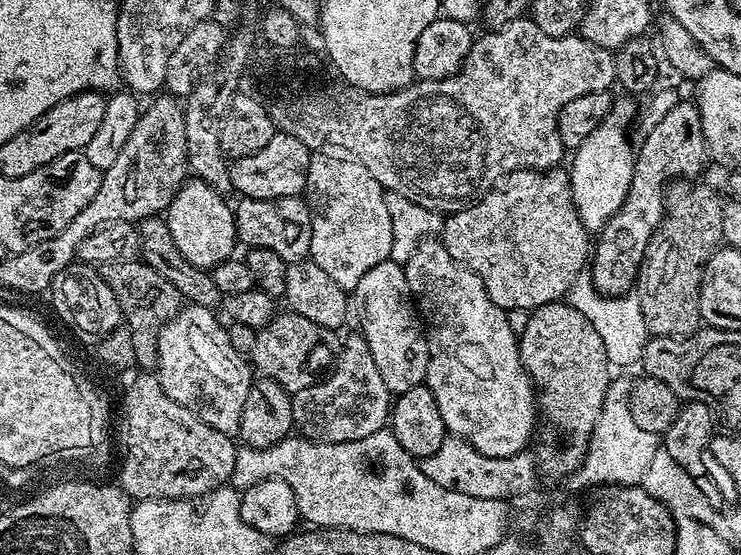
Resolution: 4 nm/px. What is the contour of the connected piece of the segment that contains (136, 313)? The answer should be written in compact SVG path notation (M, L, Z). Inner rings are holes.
M143 259L116 260L112 264L103 265L104 281L114 290L114 294L120 297L120 311L127 314L126 325L133 334L134 354L136 364L141 369L152 370L156 368L158 350L156 338L158 330L163 328L168 321L173 320L179 314L182 307L182 297L174 285L167 278L152 269ZM132 296L136 296L136 309L128 316L132 308Z

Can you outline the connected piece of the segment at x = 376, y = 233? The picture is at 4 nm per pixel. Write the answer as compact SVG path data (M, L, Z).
M343 154L312 157L303 191L308 209L312 211L308 256L345 290L355 290L366 270L374 270L378 262L388 259L392 227L390 213L386 210L385 191L374 174L357 160Z

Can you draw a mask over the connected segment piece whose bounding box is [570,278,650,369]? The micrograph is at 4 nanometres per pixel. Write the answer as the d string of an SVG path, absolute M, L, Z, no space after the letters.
M581 278L573 282L570 303L578 314L583 314L598 330L602 337L602 346L606 346L606 358L613 369L628 368L631 364L639 365L644 359L644 348L650 339L646 318L642 318L642 306L635 295L603 296L592 285L591 279Z

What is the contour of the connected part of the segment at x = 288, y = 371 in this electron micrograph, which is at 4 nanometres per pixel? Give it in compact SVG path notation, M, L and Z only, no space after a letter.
M291 310L281 311L265 328L257 331L257 342L250 363L261 377L278 382L289 394L306 390L335 365L338 355L338 336L333 329L318 326L310 318Z

